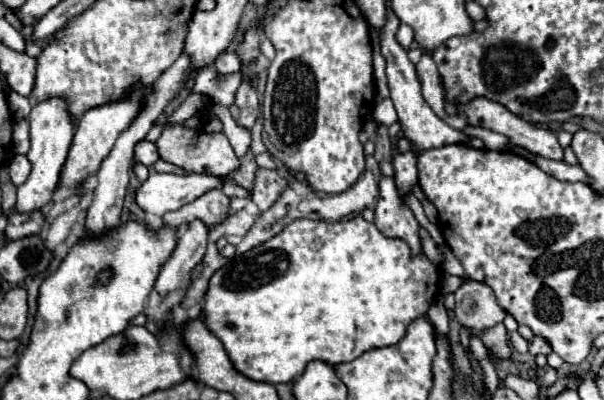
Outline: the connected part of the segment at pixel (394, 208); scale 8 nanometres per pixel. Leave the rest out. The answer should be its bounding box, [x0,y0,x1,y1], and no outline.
[375,177,421,253]

